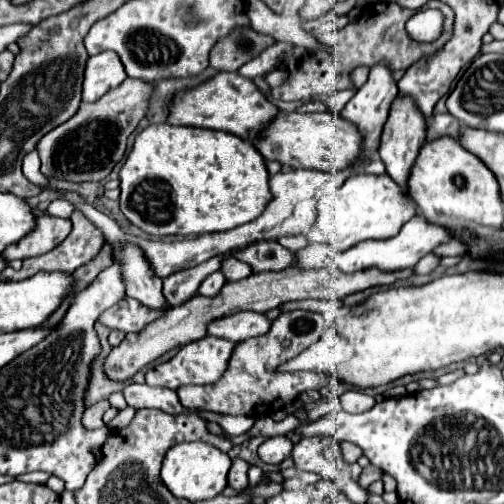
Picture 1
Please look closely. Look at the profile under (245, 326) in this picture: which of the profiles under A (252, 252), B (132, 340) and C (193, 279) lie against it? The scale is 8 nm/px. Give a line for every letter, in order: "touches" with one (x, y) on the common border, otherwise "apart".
A: apart
B: touches (232, 315)
C: apart

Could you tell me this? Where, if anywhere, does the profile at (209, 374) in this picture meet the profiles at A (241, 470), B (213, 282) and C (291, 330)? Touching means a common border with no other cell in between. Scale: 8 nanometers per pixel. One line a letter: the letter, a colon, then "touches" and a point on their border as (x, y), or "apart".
A: apart
B: apart
C: touches (214, 381)

